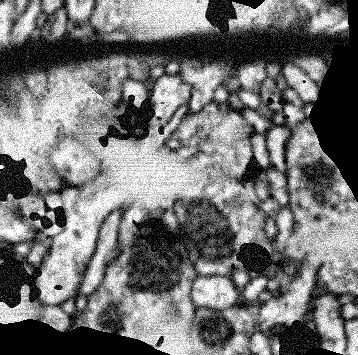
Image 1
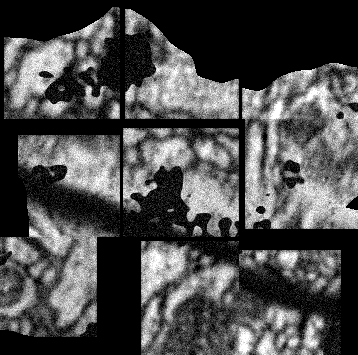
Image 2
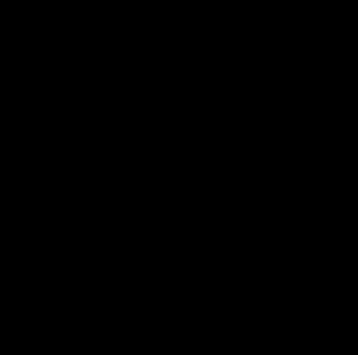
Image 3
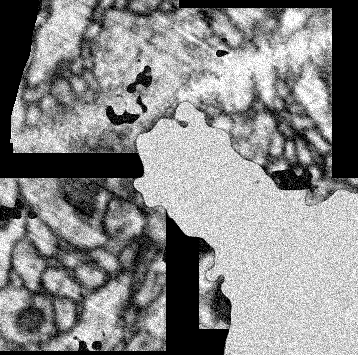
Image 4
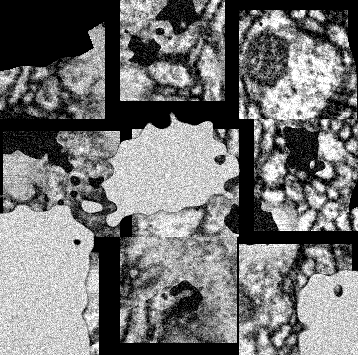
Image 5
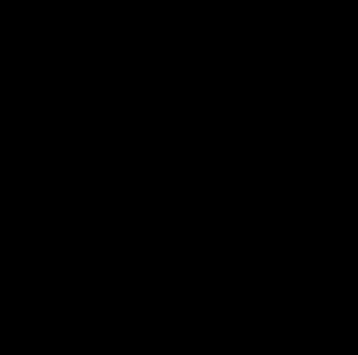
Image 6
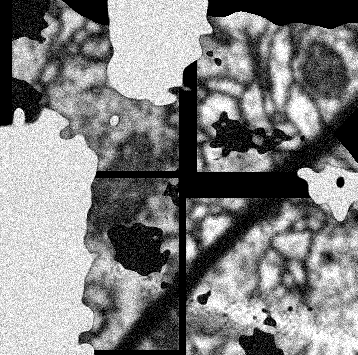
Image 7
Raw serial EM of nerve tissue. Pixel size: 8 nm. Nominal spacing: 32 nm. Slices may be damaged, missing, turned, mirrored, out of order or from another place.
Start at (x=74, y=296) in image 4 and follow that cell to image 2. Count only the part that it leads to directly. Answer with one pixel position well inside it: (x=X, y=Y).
(x=18, y=249)

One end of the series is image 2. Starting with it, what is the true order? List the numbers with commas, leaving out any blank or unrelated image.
2, 5, 1, 7, 4

